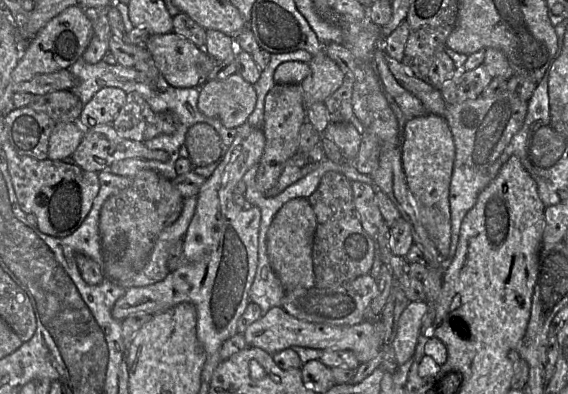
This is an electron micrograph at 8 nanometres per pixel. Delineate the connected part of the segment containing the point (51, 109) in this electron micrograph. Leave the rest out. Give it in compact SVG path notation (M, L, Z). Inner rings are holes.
M71 91L34 95L28 106L35 111L46 113L56 124L79 121L84 107Z

